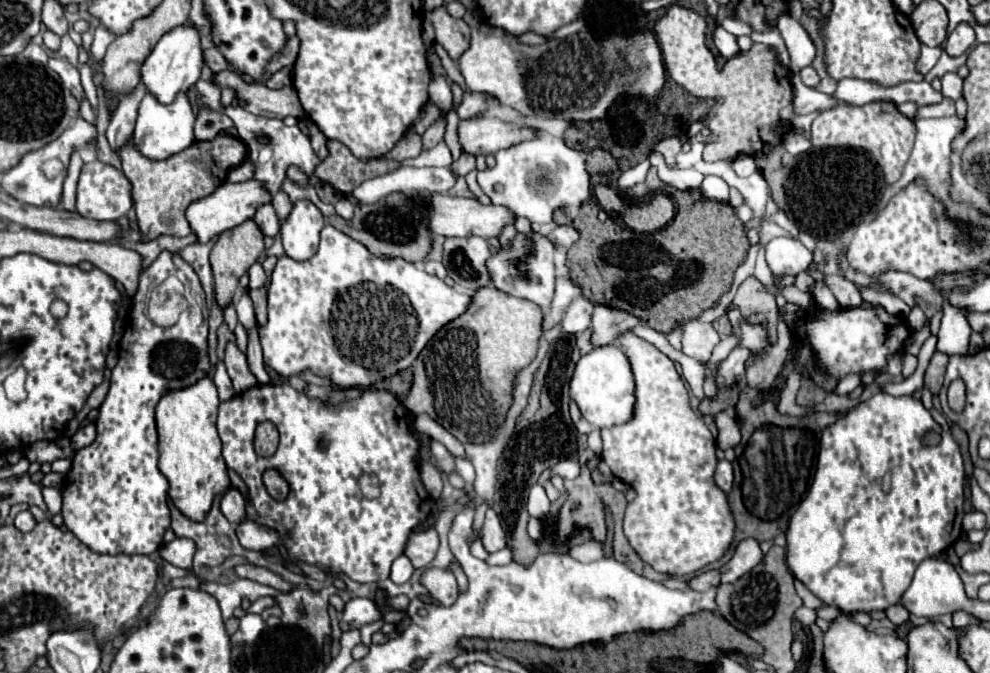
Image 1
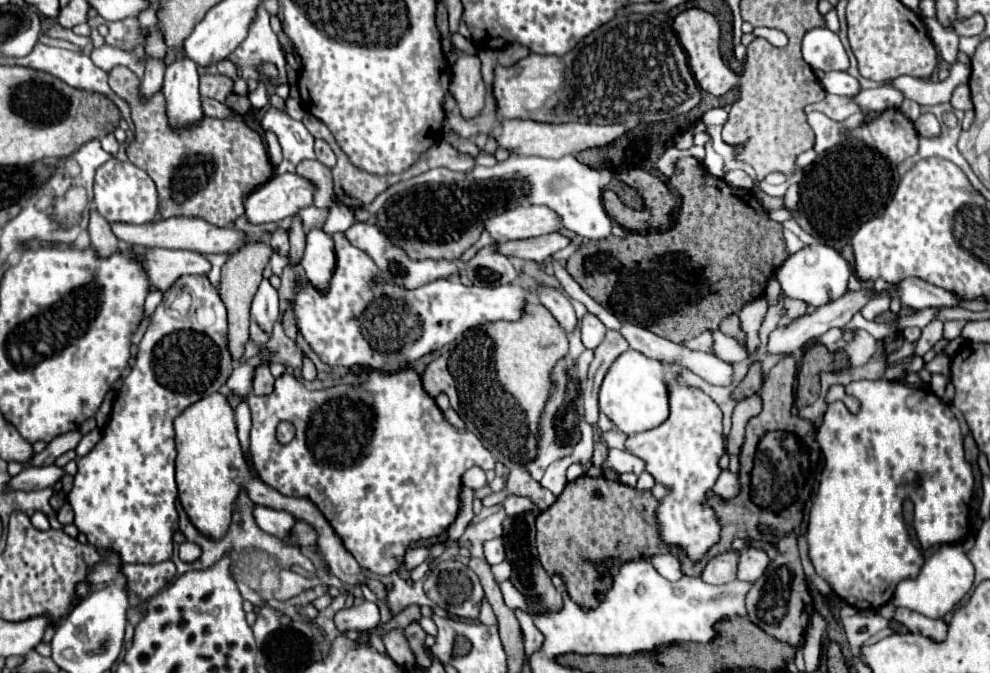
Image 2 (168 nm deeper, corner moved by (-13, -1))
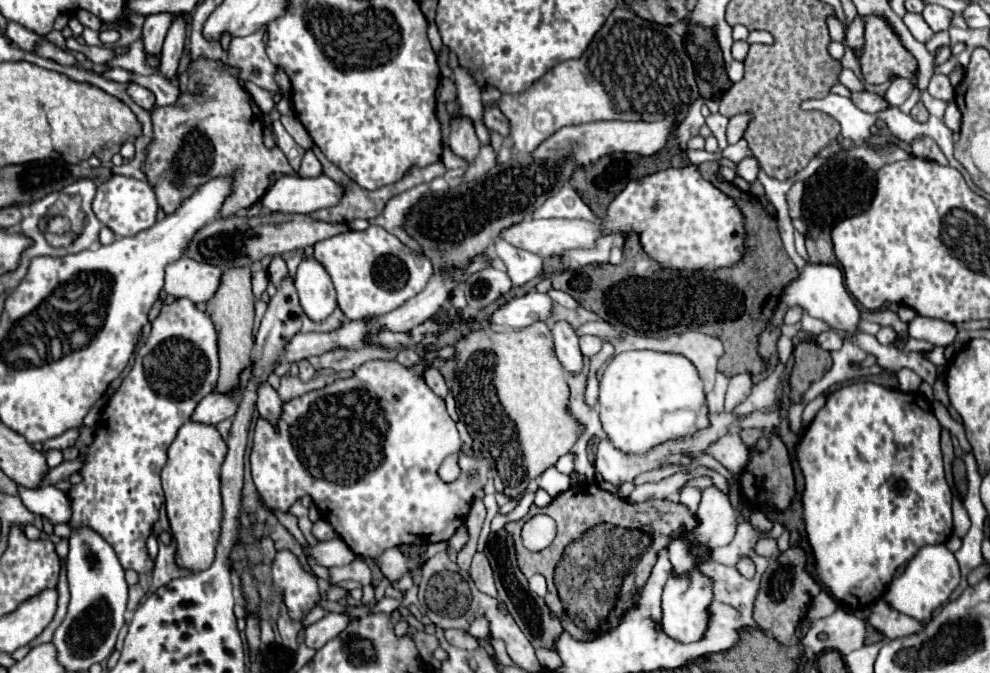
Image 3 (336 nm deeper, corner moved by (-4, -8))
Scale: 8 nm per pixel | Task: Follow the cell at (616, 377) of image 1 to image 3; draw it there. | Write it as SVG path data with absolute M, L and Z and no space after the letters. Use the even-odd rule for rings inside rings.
M630 350L616 354L600 380L598 410L608 440L626 454L646 454L662 442L686 438L710 426L698 370L686 356L670 352Z

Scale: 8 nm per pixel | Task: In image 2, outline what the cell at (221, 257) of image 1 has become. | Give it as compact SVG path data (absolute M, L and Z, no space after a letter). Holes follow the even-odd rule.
M251 241L251 245L243 245L239 253L231 253L231 257L225 261L221 269L221 287L219 295L227 307L227 319L229 319L229 351L233 361L237 361L243 355L243 347L249 339L249 307L253 301L253 295L261 283L261 273L269 263L269 257L273 255L273 249L269 243L263 241Z

